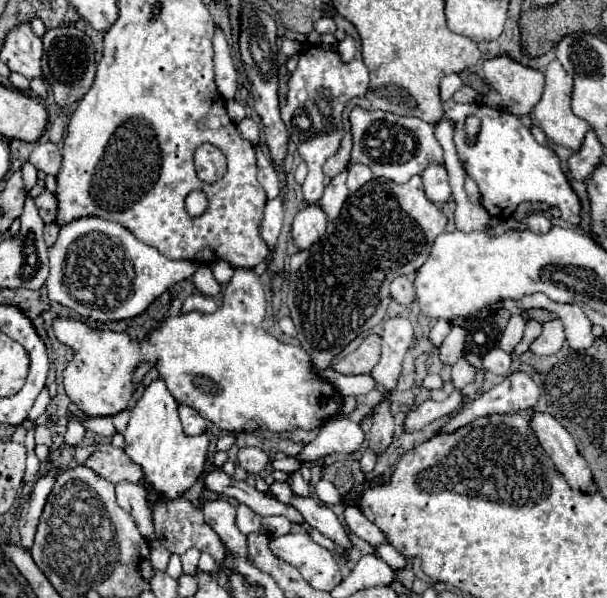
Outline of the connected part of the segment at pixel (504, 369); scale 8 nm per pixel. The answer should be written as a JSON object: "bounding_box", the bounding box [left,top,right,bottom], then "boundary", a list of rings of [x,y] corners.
{"bounding_box":[482,347,512,375],"boundary":[[[494,347],[482,357],[482,367],[494,375],[508,375],[512,367],[512,355]]]}

